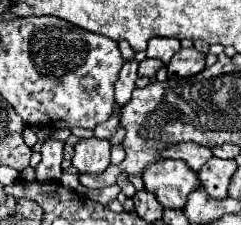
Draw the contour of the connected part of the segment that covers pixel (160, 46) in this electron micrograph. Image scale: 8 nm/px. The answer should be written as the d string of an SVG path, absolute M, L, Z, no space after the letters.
M152 38L148 42L148 58L160 58L164 60L166 64L170 62L170 58L174 56L174 52L180 50L180 40L176 38Z

